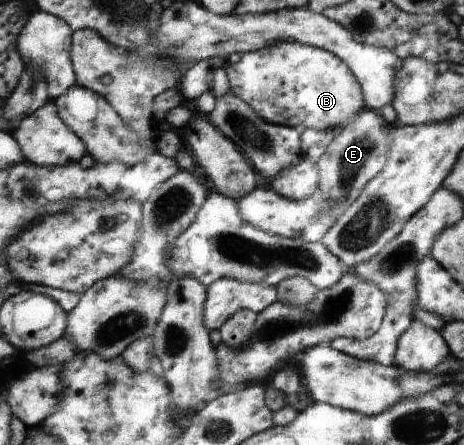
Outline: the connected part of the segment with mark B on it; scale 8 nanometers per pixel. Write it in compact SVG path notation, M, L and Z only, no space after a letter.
M279 42L260 52L242 54L236 64L229 63L229 90L243 97L264 120L284 126L314 128L337 133L338 126L352 114L358 116L364 106L355 73L335 53L299 42Z

